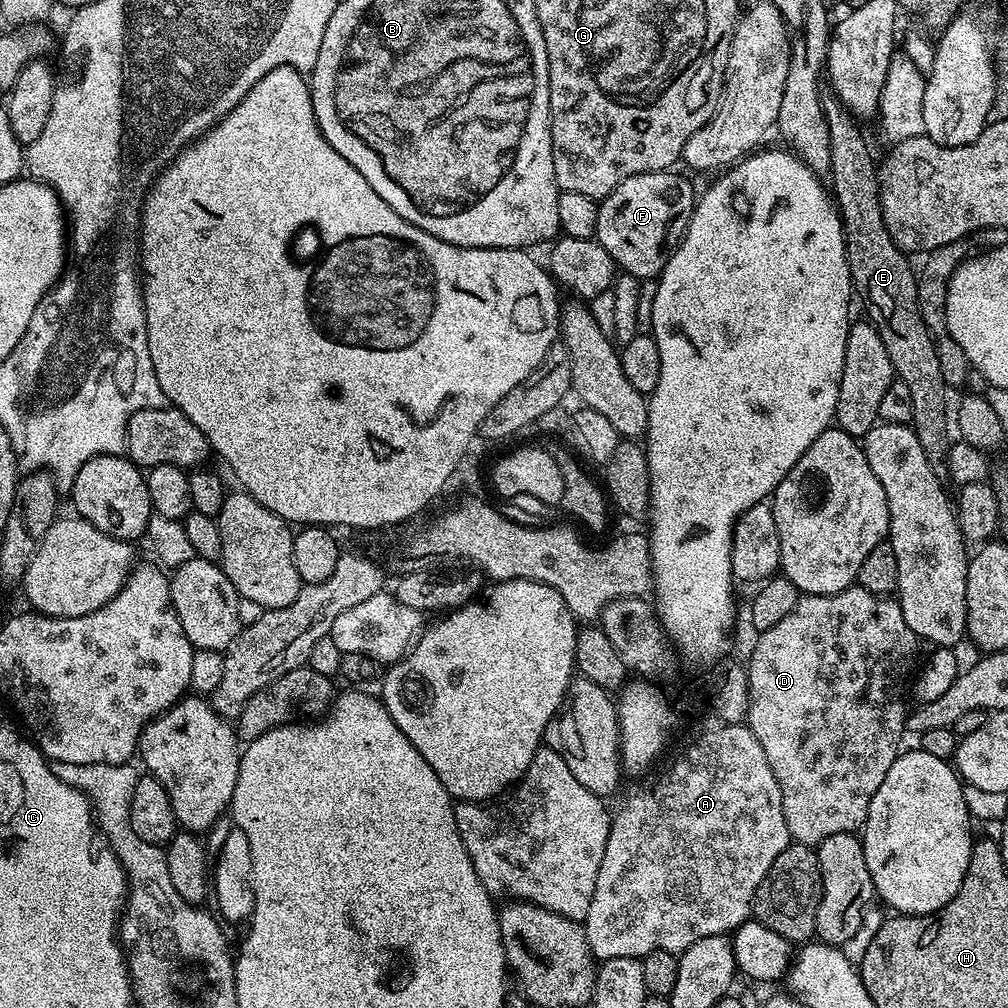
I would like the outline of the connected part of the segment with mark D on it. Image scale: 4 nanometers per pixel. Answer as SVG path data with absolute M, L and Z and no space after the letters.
M859 586L847 588L833 596L801 595L794 610L790 610L790 614L786 614L786 618L782 618L778 626L770 626L770 630L759 633L755 638L756 645L748 656L748 664L746 663L748 674L746 723L754 738L758 738L758 743L762 745L762 751L766 753L766 762L770 762L770 770L774 770L774 778L778 778L778 786L782 790L782 810L786 814L789 837L797 844L818 846L832 834L855 833L863 829L870 810L870 798L874 798L874 790L882 786L882 778L886 778L886 770L894 766L897 756L902 751L900 739L906 736L904 687L907 684L909 687L910 677L918 660L918 637L914 634L914 630L910 630L910 626L906 626L906 618L902 618L899 599L891 595L875 596L870 590Z

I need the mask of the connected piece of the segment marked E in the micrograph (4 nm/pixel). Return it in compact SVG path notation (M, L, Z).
M821 91L820 101L826 126L830 130L830 188L844 226L844 245L852 287L855 295L864 299L868 307L867 319L878 330L882 346L886 346L886 354L890 354L895 379L906 382L906 387L910 389L910 427L918 434L918 442L922 442L926 458L930 458L932 465L940 466L947 461L950 447L950 404L948 408L948 392L936 353L937 341L919 312L917 273L908 261L911 259L894 242L894 238L890 238L890 230L882 218L878 164L872 161L872 152L856 125L859 124L857 117L831 91Z

